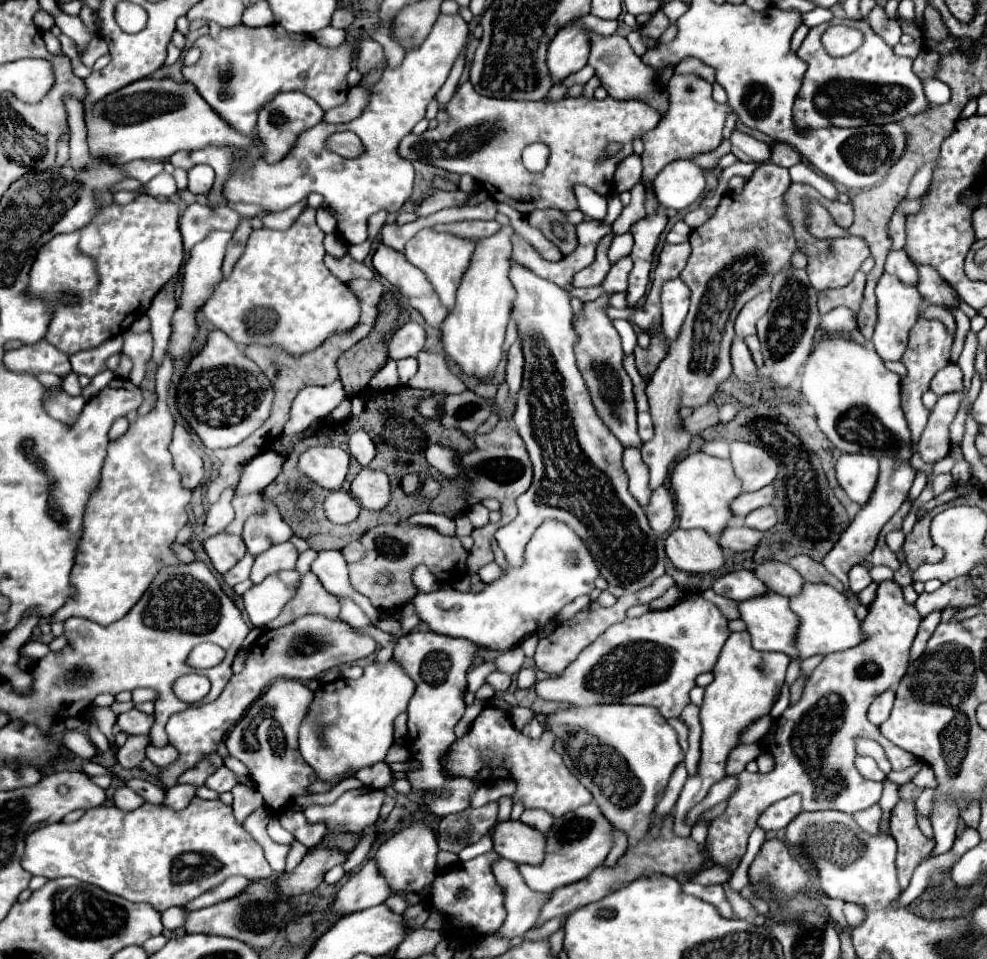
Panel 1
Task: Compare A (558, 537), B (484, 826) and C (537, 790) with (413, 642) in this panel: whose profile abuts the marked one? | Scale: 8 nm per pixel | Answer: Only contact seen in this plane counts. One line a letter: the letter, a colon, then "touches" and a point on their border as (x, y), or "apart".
A: touches (458, 636)
B: touches (456, 812)
C: touches (466, 780)

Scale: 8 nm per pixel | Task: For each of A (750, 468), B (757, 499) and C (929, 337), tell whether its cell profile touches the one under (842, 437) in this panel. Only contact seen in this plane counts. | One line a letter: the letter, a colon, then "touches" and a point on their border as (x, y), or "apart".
A: apart
B: apart
C: touches (904, 414)

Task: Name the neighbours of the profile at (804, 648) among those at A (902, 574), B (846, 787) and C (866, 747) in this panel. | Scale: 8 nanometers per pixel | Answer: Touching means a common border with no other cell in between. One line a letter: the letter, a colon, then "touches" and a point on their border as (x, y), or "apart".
A: apart
B: touches (853, 645)
C: apart

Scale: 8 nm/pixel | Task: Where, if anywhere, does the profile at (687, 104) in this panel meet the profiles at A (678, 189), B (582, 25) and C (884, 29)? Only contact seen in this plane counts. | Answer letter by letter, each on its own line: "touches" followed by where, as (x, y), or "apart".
A: touches (668, 164)
B: apart
C: apart

